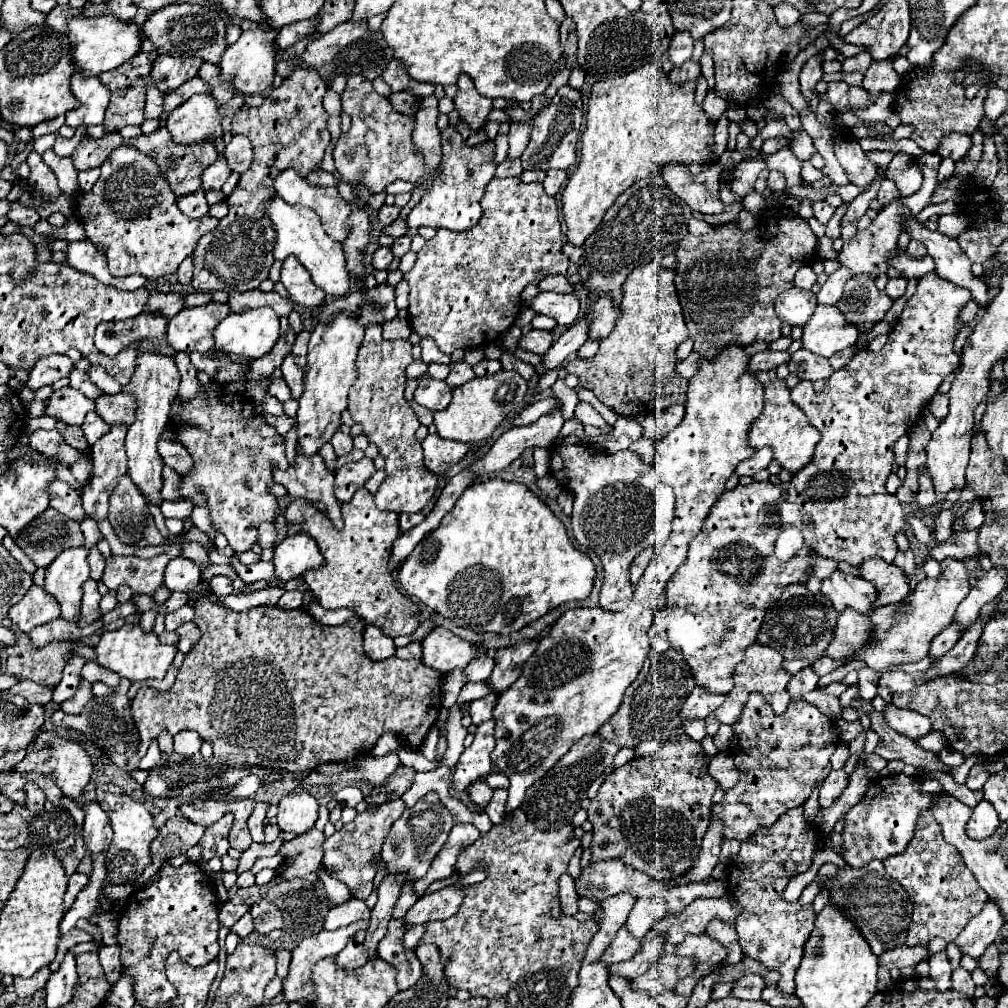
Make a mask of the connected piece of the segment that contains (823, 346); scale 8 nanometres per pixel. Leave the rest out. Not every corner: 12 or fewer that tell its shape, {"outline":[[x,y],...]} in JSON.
{"outline":[[817,305],[803,349],[831,357],[859,337],[837,307]]}

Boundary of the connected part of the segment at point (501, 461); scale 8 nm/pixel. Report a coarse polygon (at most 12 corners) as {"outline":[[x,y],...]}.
{"outline":[[561,411],[509,429],[467,471],[479,481],[501,471],[523,449],[553,445]]}

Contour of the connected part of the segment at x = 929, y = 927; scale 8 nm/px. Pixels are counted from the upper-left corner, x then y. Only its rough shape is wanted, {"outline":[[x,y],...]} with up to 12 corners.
{"outline":[[929,809],[883,865],[913,901],[905,941],[951,943],[989,901]]}

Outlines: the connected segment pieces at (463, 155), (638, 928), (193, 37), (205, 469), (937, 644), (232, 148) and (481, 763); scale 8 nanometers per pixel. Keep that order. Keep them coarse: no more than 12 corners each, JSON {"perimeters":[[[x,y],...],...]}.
{"perimeters":[[[441,131],[441,173],[407,227],[467,231],[495,175],[495,143]],[[637,899],[625,927],[635,939],[667,915],[665,899]],[[169,5],[143,23],[157,53],[219,63],[215,7]],[[249,397],[173,403],[193,455],[181,495],[235,555],[273,521],[283,437]],[[953,625],[931,641],[929,655],[941,659],[961,633]],[[233,135],[225,147],[231,171],[243,173],[253,159],[249,139]],[[493,719],[481,723],[461,753],[453,787],[465,791],[491,773]]]}

